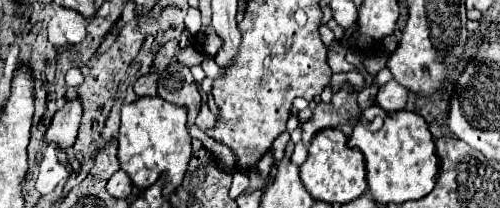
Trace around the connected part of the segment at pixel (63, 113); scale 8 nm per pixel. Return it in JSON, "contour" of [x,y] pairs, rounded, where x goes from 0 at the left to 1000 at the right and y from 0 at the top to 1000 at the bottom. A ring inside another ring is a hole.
{"contour":[[[158,476],[134,486],[126,505],[126,524],[118,524],[106,553],[106,582],[102,582],[102,601],[94,611],[94,639],[90,639],[90,688],[110,697],[122,726],[134,726],[138,707],[146,707],[150,668],[154,668],[162,543],[166,543],[166,524],[162,524]]]}

